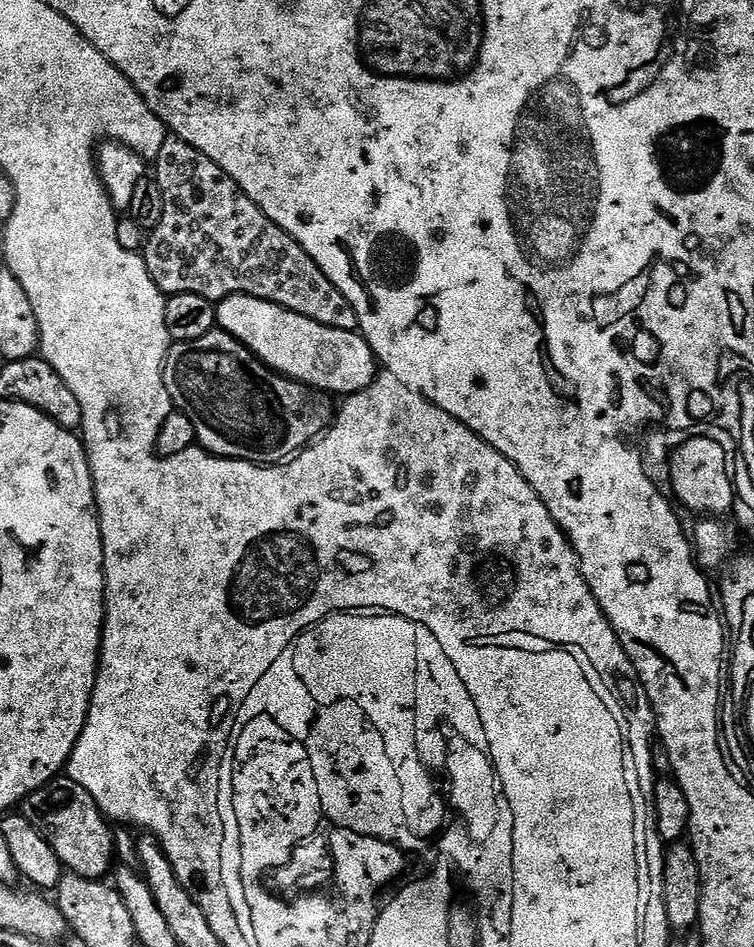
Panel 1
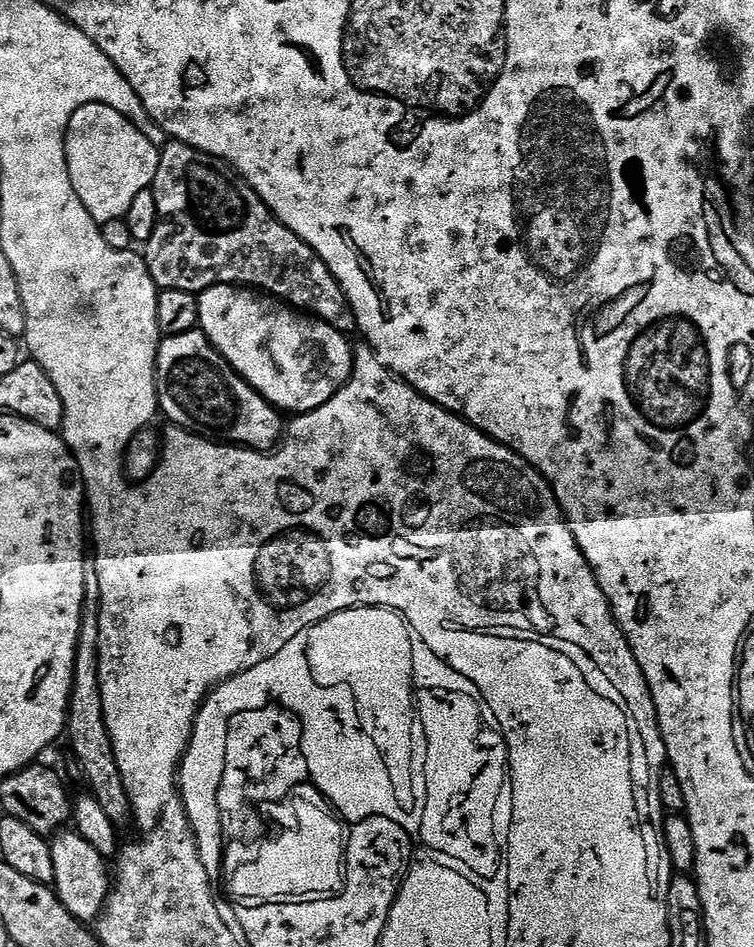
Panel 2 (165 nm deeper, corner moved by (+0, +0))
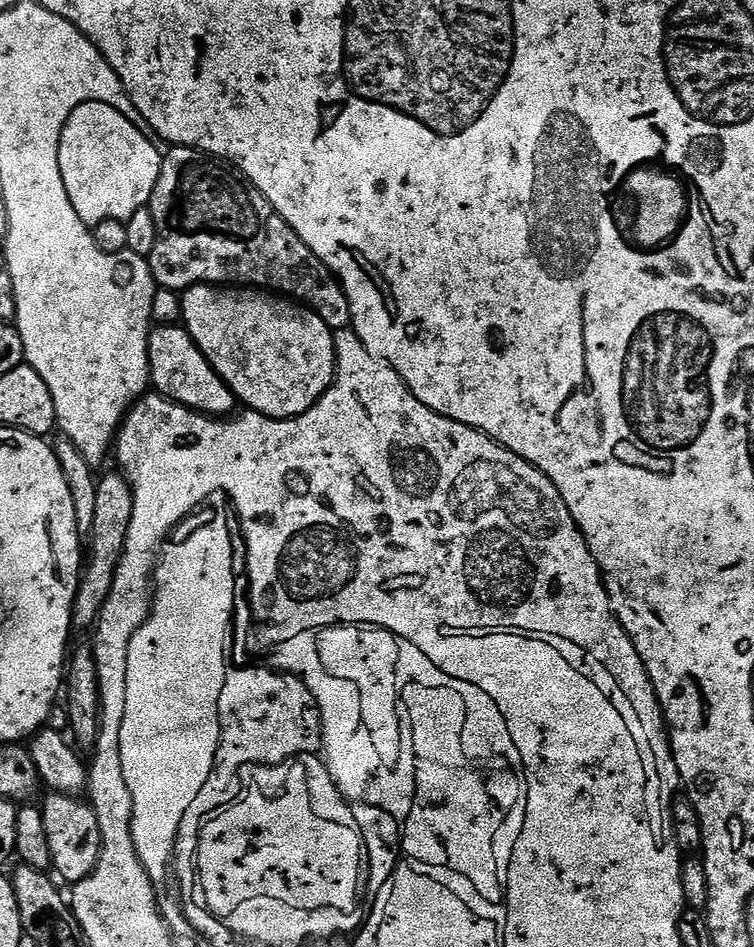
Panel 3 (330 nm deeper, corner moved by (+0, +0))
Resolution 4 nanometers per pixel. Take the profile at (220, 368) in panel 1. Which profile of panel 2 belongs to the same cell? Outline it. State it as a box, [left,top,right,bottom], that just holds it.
[156,330,286,450]

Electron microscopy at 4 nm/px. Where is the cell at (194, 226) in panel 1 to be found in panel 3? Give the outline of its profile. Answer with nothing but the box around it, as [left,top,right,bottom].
[146,146,351,329]

